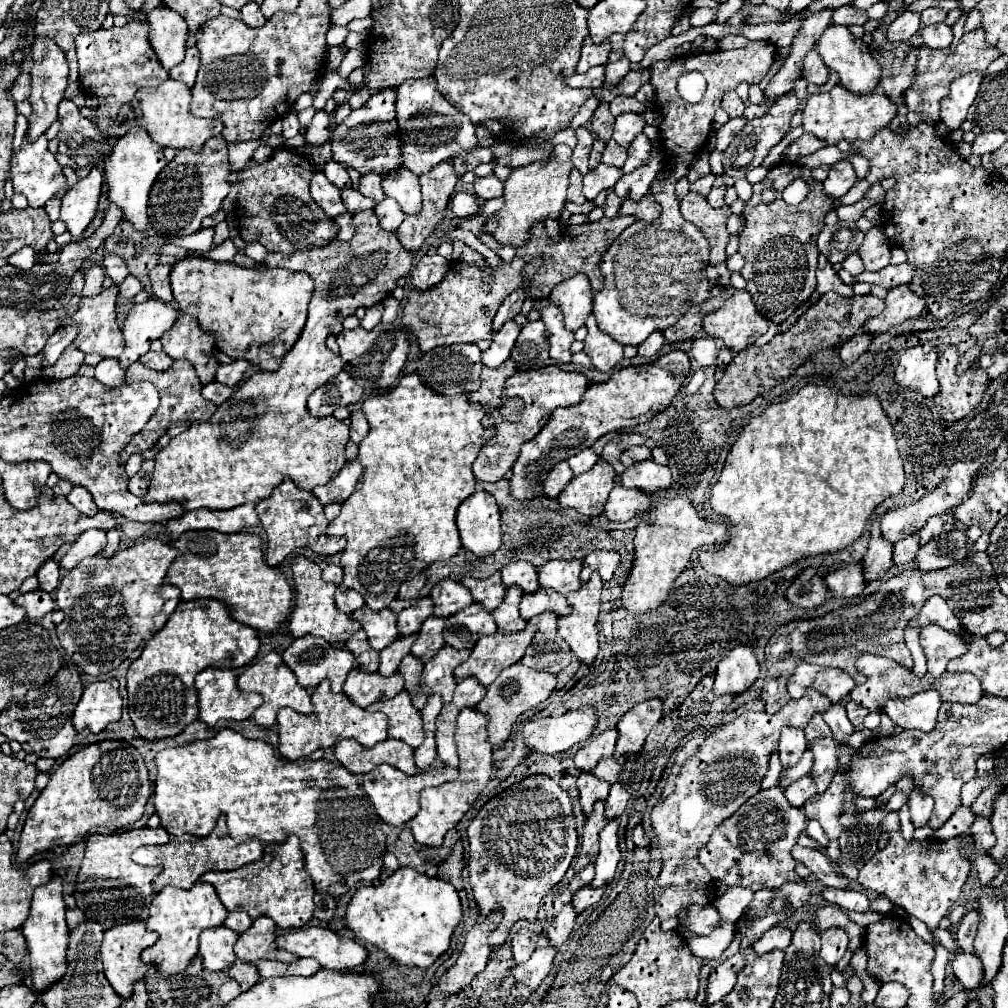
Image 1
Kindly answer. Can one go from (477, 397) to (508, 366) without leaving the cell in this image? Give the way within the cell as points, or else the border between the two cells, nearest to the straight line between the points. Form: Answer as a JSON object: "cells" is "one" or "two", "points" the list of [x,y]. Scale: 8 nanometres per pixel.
{"cells":"one","points":[[479,396],[484,388]]}

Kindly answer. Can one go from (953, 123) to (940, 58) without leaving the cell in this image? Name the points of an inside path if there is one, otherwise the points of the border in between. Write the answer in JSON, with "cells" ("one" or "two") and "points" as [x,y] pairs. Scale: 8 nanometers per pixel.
{"cells":"two","points":[[940,121],[940,102],[943,97],[950,93],[950,84],[955,79],[967,75],[967,73],[977,72],[983,76]]}

